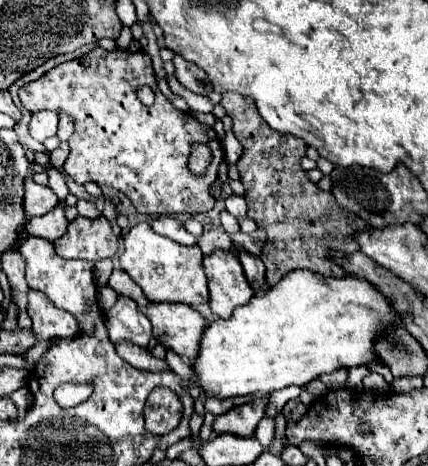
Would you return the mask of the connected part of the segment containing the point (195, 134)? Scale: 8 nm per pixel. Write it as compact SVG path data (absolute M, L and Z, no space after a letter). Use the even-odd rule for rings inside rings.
M97 47L89 53L87 67L85 67L85 61L87 59L75 59L75 61L61 63L61 65L53 67L49 73L45 73L41 79L27 83L19 89L19 99L27 111L35 113L35 111L49 109L49 111L67 113L75 119L77 133L73 133L69 139L71 153L63 165L65 173L69 177L73 177L75 183L79 183L79 185L93 181L103 187L113 187L115 191L125 193L133 201L135 207L175 207L175 209L137 209L139 213L197 215L197 213L211 211L215 205L215 197L211 195L211 185L215 183L215 179L219 175L219 167L223 163L223 147L221 147L221 141L217 139L215 131L211 127L201 125L193 115L173 109L173 105L165 99L165 95L157 87L155 71L153 71L147 51L129 53L127 49L105 51L105 49ZM141 85L151 87L151 91L155 93L155 103L151 107L145 107L137 99L137 89ZM193 141L203 141L213 151L213 163L211 163L209 171L201 177L187 171L187 155L189 155L189 145Z

